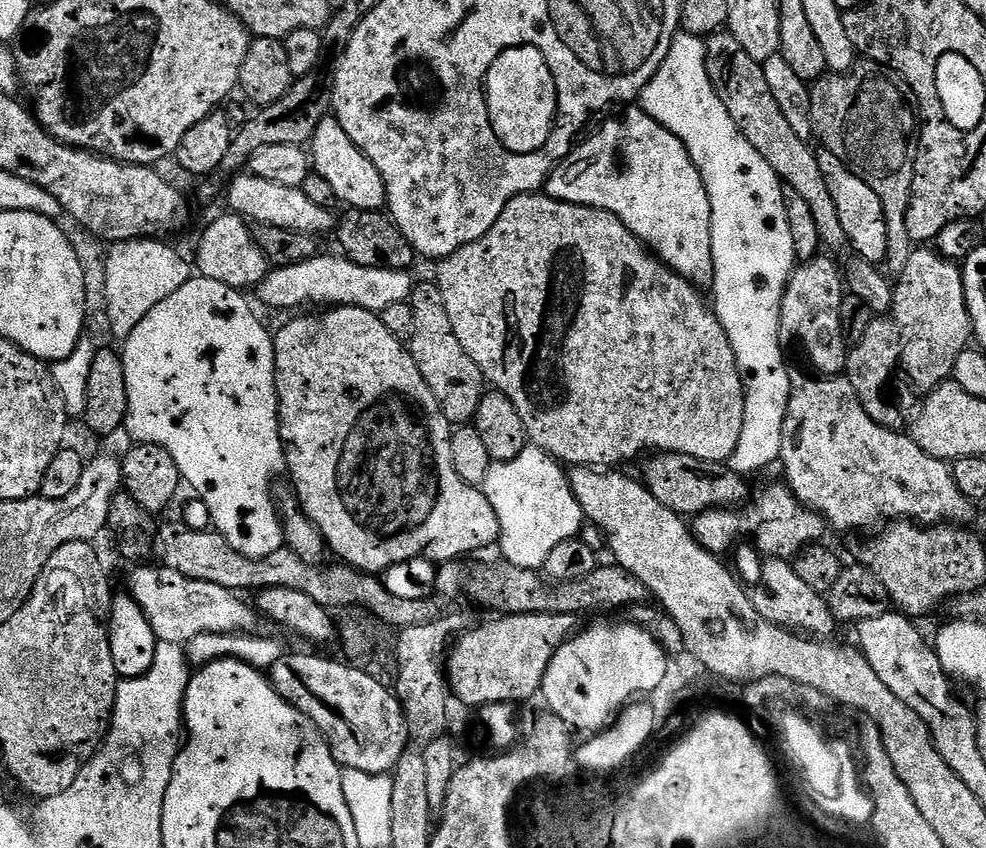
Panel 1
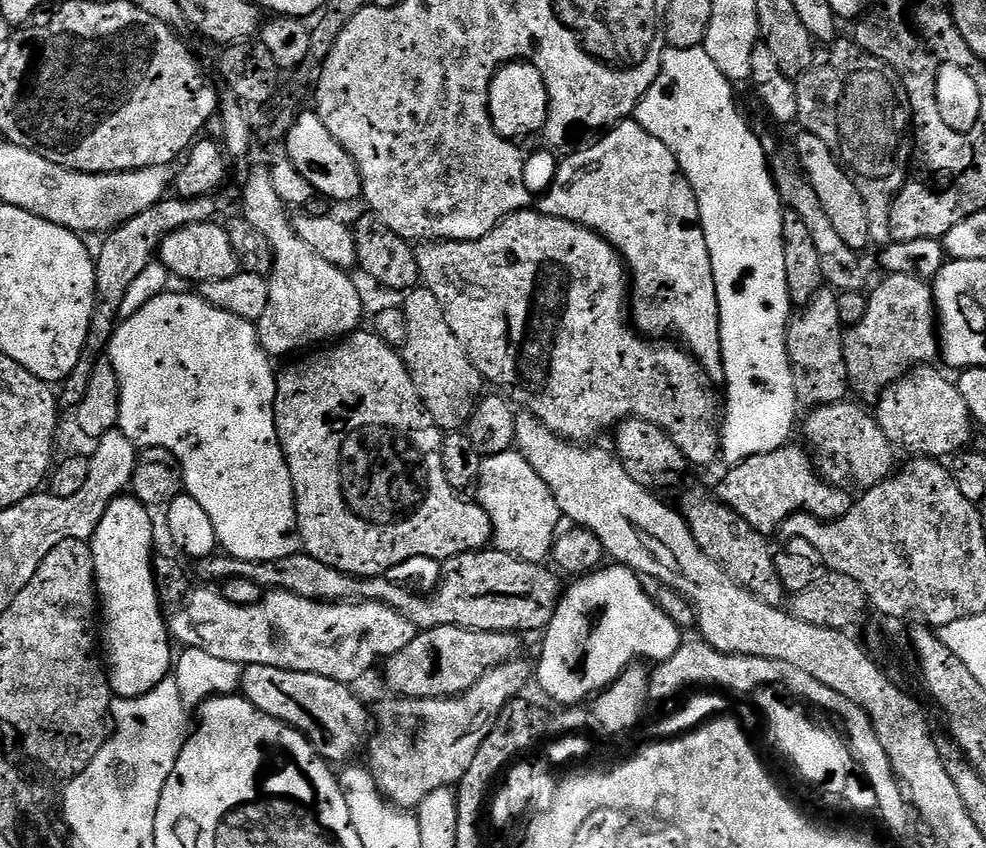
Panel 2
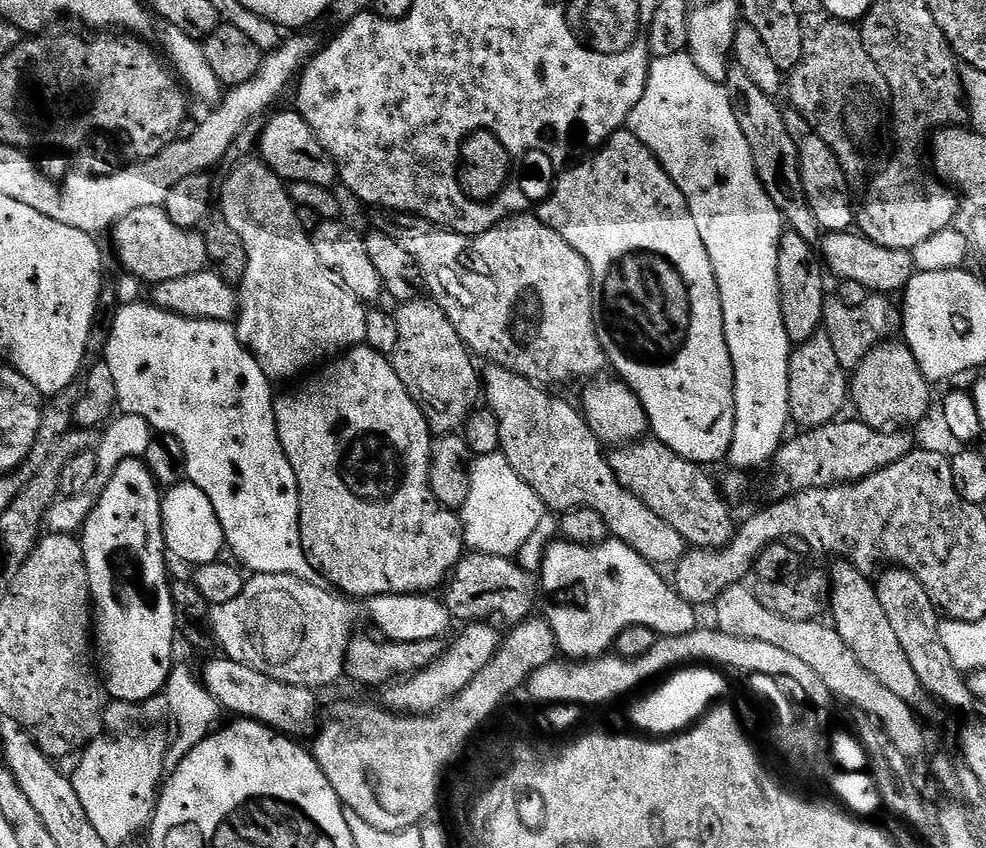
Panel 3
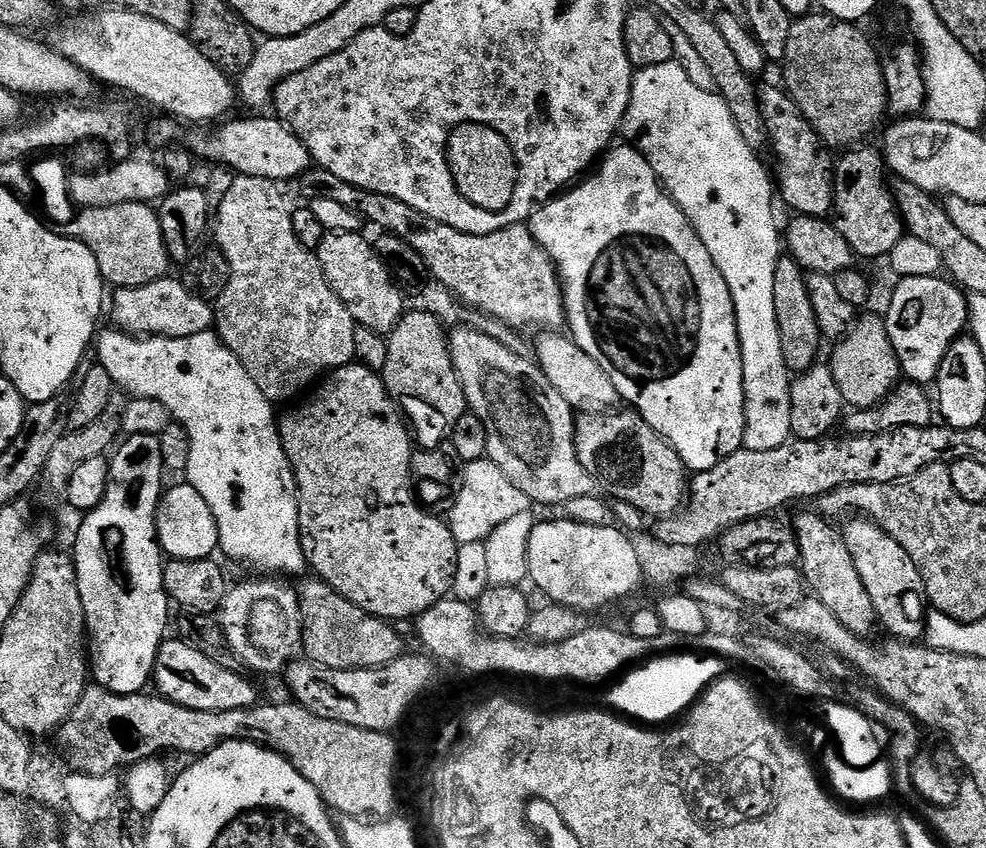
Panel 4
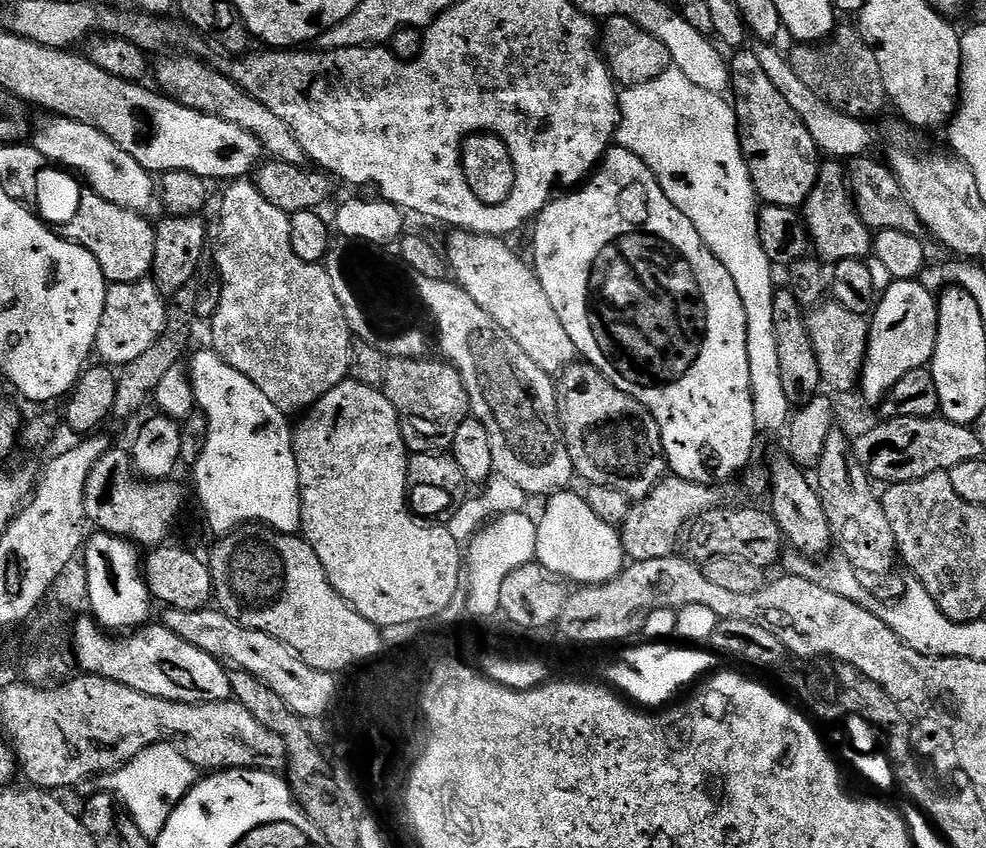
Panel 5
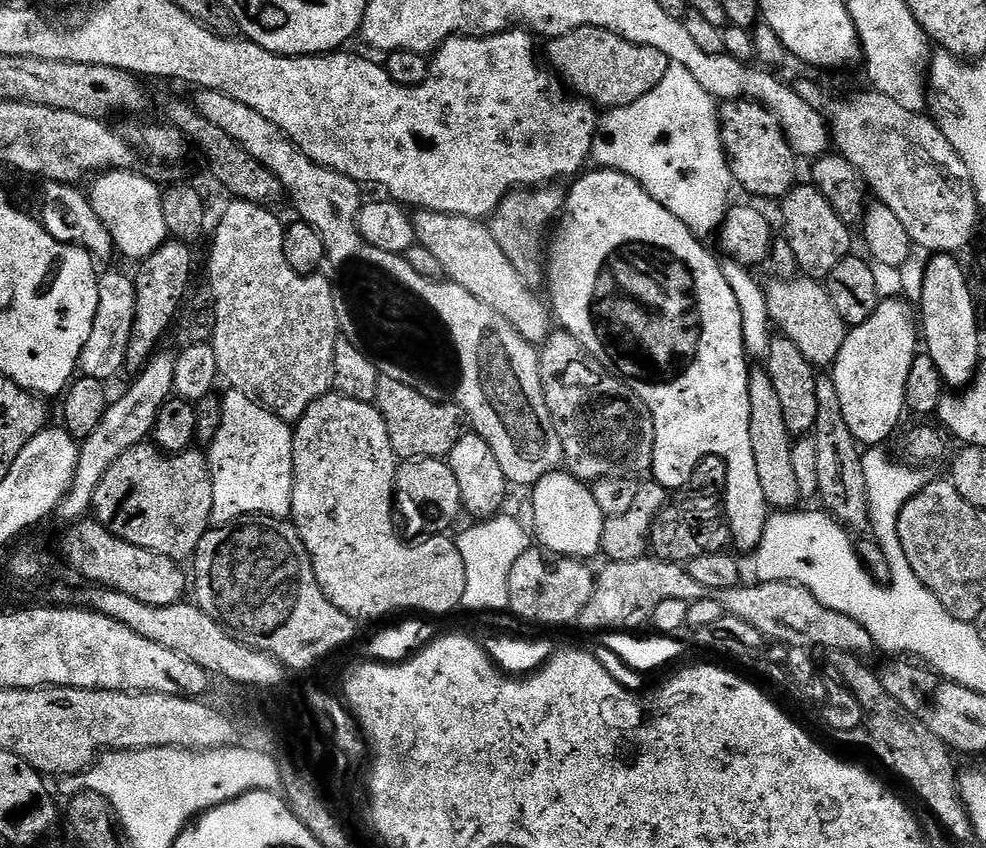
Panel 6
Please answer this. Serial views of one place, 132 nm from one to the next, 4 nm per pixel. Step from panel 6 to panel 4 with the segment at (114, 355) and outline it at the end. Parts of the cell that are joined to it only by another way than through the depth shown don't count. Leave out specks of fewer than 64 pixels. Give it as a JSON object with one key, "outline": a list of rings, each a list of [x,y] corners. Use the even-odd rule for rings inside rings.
{"outline":[[[165,278],[162,280],[155,280],[154,282],[150,282],[149,284],[143,284],[142,286],[134,286],[133,288],[121,288],[115,294],[116,297],[111,297],[110,304],[116,307],[116,324],[115,327],[117,329],[123,330],[133,336],[169,336],[170,338],[190,338],[194,334],[202,334],[203,332],[213,331],[214,328],[214,308],[211,303],[199,291],[193,290],[191,292],[190,289],[187,288],[186,285],[183,284],[180,280],[172,280],[173,278]]]}

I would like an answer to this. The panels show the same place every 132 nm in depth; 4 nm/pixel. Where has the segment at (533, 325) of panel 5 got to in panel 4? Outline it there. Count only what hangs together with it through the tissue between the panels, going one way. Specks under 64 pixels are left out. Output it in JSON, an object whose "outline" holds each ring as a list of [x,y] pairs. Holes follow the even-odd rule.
{"outline":[[[556,330],[545,331],[536,344],[535,363],[540,365],[546,378],[550,378],[550,386],[554,386],[554,390],[558,390],[558,394],[562,394],[562,398],[566,398],[568,405],[577,413],[604,414],[615,409],[621,399],[614,382],[610,382],[610,374],[606,374],[606,370],[602,370],[602,366],[598,366],[586,350],[578,347],[575,340],[560,335],[564,334]]]}

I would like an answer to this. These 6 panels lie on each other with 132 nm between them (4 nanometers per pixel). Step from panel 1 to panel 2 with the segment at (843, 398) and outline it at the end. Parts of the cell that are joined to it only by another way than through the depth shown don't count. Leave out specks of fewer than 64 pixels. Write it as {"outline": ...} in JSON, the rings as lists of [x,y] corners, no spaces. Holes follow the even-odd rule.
{"outline":[[[848,403],[823,404],[821,408],[811,409],[805,420],[803,417],[802,428],[804,424],[804,436],[809,444],[807,447],[821,477],[827,483],[840,486],[845,483],[843,480],[852,479],[854,483],[861,484],[861,489],[867,490],[893,475],[894,448],[867,407]]]}

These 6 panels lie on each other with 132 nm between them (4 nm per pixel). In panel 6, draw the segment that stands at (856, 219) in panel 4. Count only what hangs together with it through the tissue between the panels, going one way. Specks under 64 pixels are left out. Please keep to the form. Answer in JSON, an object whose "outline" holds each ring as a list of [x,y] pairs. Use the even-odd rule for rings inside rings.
{"outline":[[[810,182],[797,183],[782,198],[780,216],[784,219],[783,239],[790,242],[794,258],[798,258],[800,272],[809,280],[827,281],[828,275],[853,251],[853,229],[822,198],[819,190]]]}

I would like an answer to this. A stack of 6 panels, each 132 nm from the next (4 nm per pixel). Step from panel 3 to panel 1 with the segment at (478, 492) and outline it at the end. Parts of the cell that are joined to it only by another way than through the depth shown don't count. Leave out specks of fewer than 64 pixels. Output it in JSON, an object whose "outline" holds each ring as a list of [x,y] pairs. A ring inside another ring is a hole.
{"outline":[[[526,446],[513,460],[494,462],[486,474],[482,491],[494,514],[498,514],[498,549],[504,555],[501,557],[519,568],[543,569],[550,550],[554,550],[558,542],[577,539],[581,535],[580,527],[586,524],[565,469],[535,446]]]}

